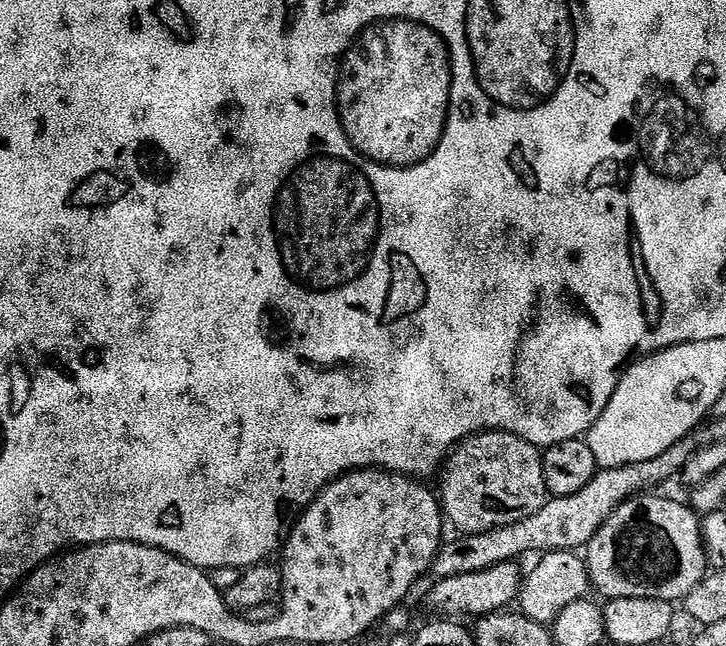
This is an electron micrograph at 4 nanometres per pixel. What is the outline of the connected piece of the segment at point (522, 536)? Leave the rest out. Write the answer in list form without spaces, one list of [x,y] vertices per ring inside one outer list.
[[[683,443],[668,448],[658,456],[624,464],[622,467],[599,469],[586,485],[573,494],[555,495],[542,508],[499,530],[497,548],[504,554],[518,550],[537,552],[566,549],[573,551],[585,547],[608,514],[635,492],[650,490],[683,469],[688,457]]]

